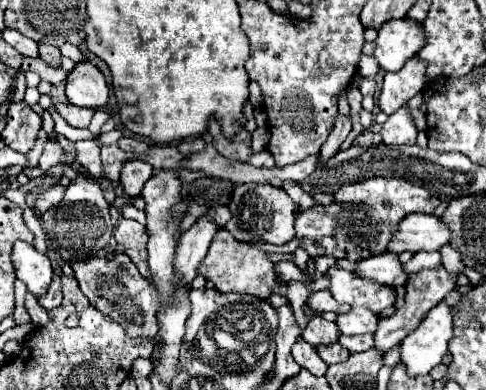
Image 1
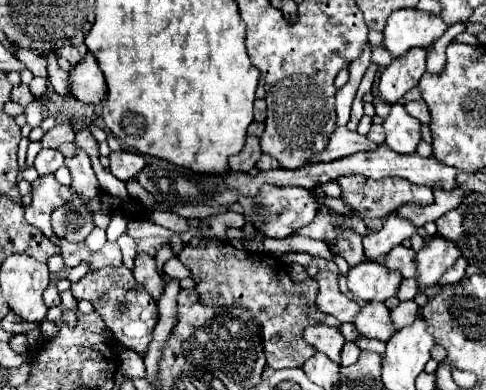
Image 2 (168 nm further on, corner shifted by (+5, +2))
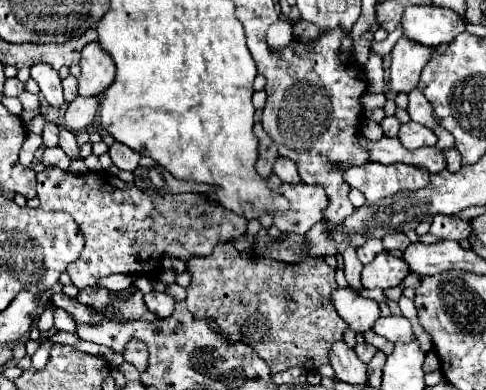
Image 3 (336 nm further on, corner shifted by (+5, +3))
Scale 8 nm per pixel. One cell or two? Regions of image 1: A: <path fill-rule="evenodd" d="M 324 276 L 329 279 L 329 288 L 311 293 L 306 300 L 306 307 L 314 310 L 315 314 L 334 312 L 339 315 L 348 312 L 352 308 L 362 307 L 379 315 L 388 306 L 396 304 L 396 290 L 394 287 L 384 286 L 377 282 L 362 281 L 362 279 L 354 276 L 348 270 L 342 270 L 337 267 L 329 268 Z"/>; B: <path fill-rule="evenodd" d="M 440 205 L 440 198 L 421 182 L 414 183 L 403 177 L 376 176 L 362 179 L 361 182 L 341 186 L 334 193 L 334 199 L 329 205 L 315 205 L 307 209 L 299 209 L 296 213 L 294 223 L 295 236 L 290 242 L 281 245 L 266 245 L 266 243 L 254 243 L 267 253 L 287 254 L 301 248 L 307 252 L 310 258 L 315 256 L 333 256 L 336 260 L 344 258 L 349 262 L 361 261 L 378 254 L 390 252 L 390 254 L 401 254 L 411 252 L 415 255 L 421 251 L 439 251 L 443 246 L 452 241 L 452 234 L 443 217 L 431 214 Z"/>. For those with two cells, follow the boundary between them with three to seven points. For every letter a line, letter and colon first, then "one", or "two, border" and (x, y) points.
A: two, border (325, 289), (338, 301), (349, 304), (352, 307)
B: two, border (430, 214), (423, 212), (408, 213), (400, 221), (396, 232), (388, 241), (386, 250)

